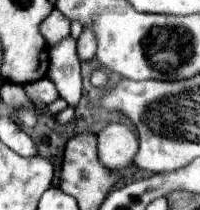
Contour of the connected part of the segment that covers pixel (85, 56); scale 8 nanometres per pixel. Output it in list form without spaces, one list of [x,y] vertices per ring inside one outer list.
[[[83,30],[79,42],[77,42],[77,56],[81,62],[89,62],[95,56],[97,50],[97,42],[93,38],[93,34],[89,34],[89,30]]]

